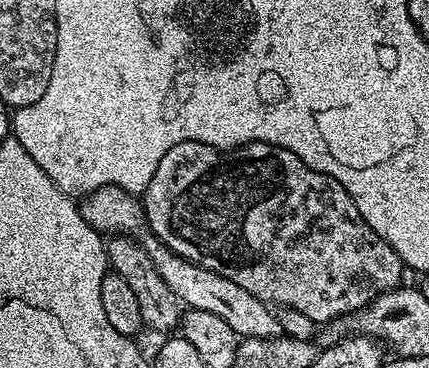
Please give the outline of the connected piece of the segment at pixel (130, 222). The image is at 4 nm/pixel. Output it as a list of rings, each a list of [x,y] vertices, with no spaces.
[[[102,185],[89,192],[79,202],[78,208],[82,219],[90,223],[101,235],[130,237],[139,241],[145,251],[154,259],[154,267],[158,267],[158,275],[166,279],[170,291],[178,295],[181,306],[200,311],[210,311],[210,315],[218,315],[218,319],[226,319],[230,327],[243,339],[245,337],[277,337],[281,334],[274,312],[265,302],[259,301],[250,291],[238,287],[226,275],[218,275],[206,267],[193,261],[187,261],[182,255],[170,251],[152,234],[151,227],[144,214],[141,198],[134,193],[127,193],[118,185]]]

